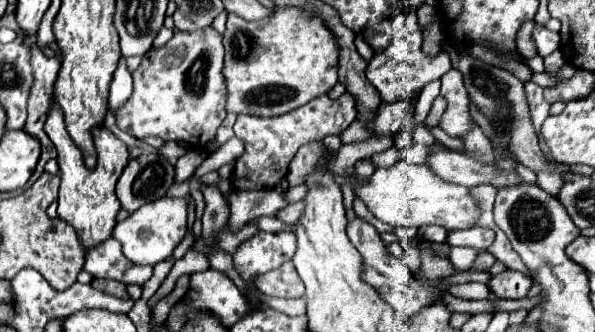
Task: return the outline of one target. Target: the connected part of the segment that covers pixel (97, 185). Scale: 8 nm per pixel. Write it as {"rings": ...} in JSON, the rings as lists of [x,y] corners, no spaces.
{"rings":[[[51,97],[51,107],[47,113],[47,121],[45,121],[45,133],[49,135],[49,139],[53,141],[53,145],[57,149],[57,161],[59,161],[59,171],[61,171],[57,213],[63,221],[67,221],[69,225],[75,227],[85,249],[99,245],[101,241],[111,237],[111,231],[115,227],[115,215],[121,209],[121,203],[115,195],[115,185],[129,161],[129,149],[111,131],[107,131],[107,127],[97,125],[91,129],[93,143],[97,149],[97,165],[93,169],[89,169],[85,165],[83,153],[69,139],[69,135],[65,131],[65,123],[61,123],[61,109],[53,97]]]}

